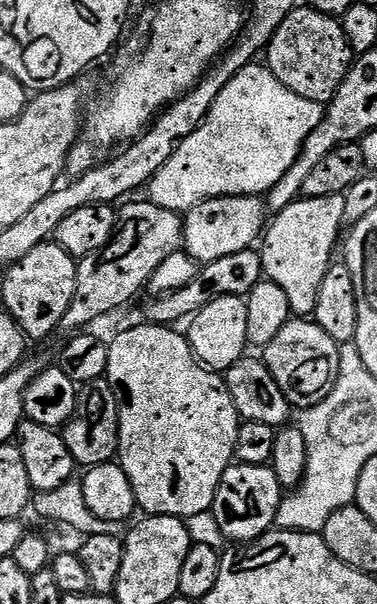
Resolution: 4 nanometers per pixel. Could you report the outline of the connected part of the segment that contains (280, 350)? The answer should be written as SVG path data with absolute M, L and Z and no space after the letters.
M312 318L288 320L274 338L274 342L262 349L262 359L270 374L274 374L274 382L282 386L282 394L286 394L296 410L318 406L318 402L322 402L326 394L334 390L334 382L338 382L340 345Z

